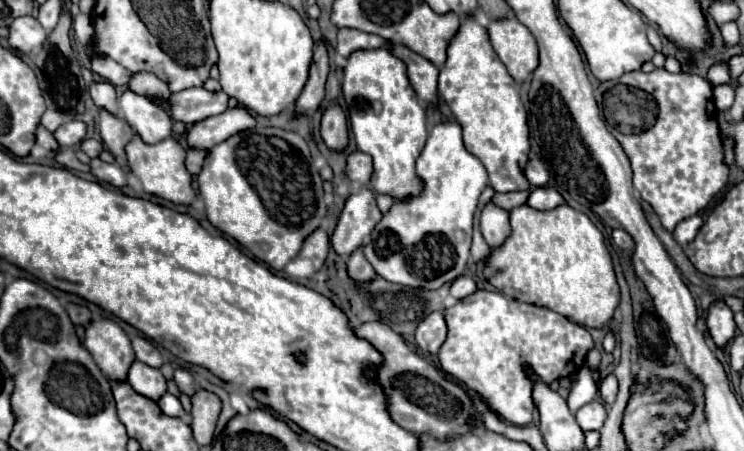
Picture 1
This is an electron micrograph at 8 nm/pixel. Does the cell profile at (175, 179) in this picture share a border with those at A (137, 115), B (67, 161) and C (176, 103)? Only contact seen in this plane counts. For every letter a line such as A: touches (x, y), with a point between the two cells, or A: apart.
A: touches (149, 143)
B: apart
C: apart

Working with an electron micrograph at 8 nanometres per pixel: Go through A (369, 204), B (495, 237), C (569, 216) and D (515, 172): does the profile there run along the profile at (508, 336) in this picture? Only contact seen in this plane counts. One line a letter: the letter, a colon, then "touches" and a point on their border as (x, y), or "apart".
A: apart
B: apart
C: touches (544, 307)
D: apart

